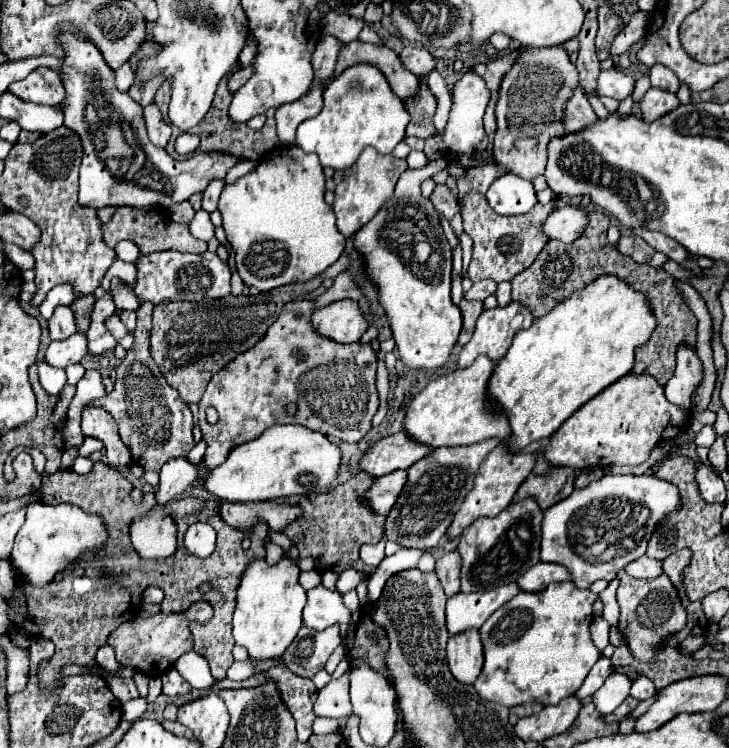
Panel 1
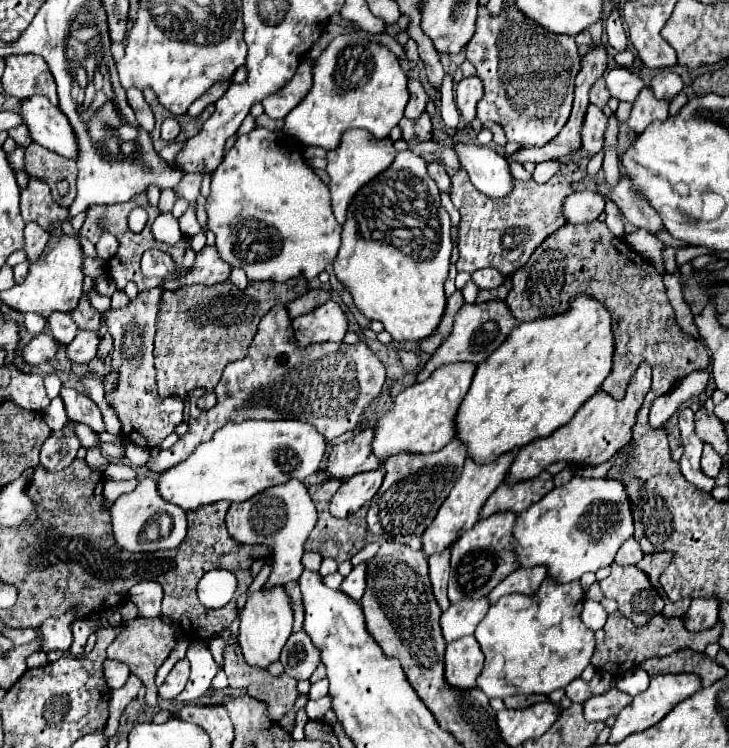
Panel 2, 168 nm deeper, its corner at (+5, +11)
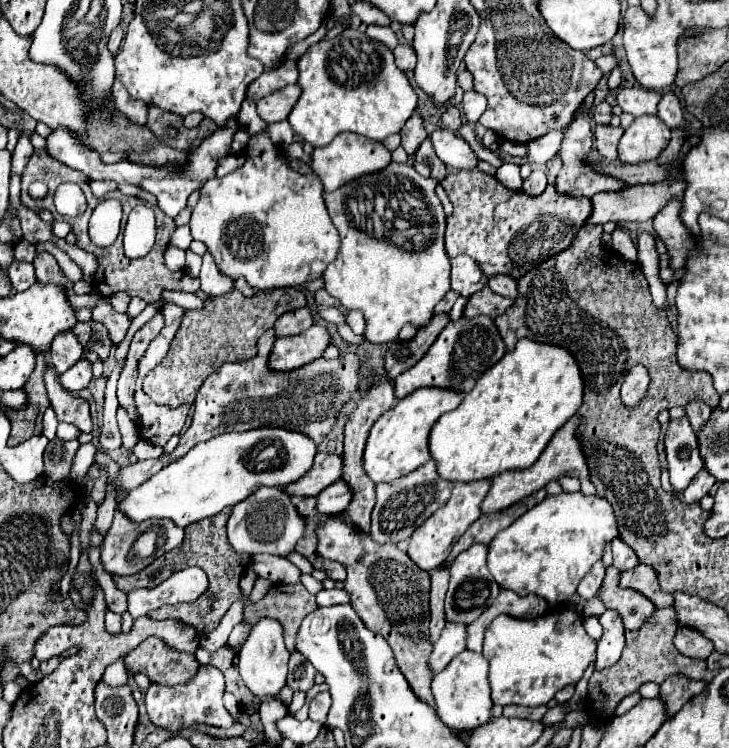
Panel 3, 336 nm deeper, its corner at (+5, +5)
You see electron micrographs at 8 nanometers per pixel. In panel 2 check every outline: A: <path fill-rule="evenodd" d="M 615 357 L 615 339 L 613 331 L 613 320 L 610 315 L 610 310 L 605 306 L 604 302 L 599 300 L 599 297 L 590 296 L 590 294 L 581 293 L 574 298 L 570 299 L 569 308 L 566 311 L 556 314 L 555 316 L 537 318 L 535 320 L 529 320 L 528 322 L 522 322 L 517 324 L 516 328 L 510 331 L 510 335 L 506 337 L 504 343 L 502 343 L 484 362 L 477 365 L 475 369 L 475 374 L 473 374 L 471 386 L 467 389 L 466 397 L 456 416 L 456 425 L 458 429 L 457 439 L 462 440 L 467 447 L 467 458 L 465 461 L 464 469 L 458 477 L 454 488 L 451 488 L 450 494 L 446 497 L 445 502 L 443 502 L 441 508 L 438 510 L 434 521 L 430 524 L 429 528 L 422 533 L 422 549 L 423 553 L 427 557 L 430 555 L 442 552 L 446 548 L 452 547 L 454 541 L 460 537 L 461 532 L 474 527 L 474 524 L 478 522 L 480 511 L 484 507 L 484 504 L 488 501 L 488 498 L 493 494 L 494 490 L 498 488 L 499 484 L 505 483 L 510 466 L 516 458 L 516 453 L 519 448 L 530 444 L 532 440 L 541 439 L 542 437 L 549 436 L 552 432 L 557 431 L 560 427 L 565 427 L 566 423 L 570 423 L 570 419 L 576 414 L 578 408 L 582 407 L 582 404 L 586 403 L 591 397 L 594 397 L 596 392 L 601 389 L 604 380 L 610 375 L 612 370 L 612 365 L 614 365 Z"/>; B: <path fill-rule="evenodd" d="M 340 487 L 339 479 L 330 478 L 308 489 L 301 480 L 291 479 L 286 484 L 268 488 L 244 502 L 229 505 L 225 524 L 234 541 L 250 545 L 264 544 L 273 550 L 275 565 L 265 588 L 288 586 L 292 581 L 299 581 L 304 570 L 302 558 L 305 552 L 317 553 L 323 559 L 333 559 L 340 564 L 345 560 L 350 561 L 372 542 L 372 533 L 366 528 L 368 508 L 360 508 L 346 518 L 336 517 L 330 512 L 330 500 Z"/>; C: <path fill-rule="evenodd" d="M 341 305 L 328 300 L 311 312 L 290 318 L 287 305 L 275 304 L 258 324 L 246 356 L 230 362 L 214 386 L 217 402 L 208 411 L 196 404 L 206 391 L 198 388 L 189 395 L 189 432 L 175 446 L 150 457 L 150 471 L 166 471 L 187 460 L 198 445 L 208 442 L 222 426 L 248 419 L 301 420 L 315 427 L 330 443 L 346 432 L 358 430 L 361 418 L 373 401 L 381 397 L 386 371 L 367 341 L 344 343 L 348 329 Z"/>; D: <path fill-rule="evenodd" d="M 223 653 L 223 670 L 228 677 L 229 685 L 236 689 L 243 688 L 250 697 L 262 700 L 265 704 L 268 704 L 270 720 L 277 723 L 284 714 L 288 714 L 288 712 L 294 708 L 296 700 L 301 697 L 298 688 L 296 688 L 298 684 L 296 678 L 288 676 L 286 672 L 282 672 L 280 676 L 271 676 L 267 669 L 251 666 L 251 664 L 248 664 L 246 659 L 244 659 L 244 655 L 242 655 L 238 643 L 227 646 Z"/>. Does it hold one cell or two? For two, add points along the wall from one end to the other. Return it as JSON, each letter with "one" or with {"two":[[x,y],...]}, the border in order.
{"A":{"two":[[516,451],[501,453],[485,464],[467,457]]},"B":{"two":[[308,489],[307,492],[315,507],[316,520],[303,543],[305,551]]},"C":{"two":[[292,319],[293,337],[301,345],[322,341],[342,341]]},"D":"one"}

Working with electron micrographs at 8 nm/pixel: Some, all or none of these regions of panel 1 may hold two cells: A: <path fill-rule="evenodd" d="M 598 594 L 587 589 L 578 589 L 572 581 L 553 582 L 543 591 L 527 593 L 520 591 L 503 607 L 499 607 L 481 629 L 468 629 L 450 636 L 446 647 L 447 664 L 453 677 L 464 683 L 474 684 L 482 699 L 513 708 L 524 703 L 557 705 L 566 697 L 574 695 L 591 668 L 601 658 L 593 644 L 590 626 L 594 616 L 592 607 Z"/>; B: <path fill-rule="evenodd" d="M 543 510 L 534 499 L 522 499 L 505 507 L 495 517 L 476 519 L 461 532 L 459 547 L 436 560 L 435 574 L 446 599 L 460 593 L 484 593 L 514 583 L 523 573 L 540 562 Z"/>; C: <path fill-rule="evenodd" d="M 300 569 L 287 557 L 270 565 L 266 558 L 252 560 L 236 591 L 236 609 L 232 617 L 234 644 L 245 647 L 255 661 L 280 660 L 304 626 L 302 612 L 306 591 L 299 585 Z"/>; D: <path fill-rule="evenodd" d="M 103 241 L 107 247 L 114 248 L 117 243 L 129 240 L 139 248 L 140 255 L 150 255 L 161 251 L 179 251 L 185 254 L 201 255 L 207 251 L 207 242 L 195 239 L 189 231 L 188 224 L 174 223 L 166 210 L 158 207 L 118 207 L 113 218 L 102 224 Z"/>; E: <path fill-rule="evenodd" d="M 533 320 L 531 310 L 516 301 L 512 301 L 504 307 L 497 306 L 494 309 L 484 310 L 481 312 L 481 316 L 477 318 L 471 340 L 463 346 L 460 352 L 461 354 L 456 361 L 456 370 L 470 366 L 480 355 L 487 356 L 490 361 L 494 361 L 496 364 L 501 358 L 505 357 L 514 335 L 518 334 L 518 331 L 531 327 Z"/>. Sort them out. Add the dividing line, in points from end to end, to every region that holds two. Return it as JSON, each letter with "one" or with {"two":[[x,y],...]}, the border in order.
{"A":{"two":[[478,630],[483,649],[483,663],[474,683]]},"B":{"two":[[456,549],[460,557],[459,591]]},"C":"one","D":"one","E":"one"}

